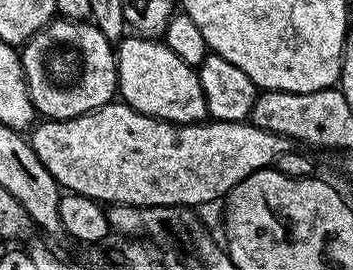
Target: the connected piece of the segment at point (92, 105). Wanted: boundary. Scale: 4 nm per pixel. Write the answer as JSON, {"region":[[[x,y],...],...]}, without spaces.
{"region":[[[54,20],[44,26],[31,40],[26,42],[19,50],[21,67],[25,73],[27,92],[33,101],[33,109],[42,119],[56,120],[58,118],[74,118],[83,116],[87,112],[106,106],[114,101],[118,93],[117,60],[114,43],[109,42],[103,32],[88,22],[66,22]]]}

